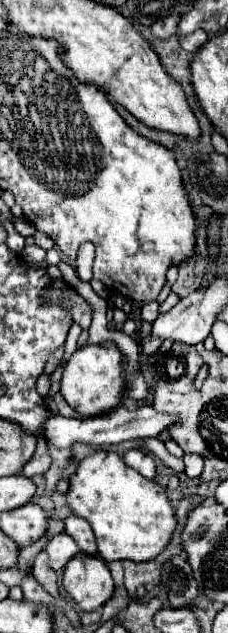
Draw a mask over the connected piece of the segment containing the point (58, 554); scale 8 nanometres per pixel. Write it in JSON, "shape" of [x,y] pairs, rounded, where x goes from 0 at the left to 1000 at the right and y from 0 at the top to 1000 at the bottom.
{"shape":[[[259,844],[206,859],[206,878],[232,900],[276,900],[285,888],[303,888],[346,872],[355,869],[320,856],[320,850],[303,850],[303,844]]]}

